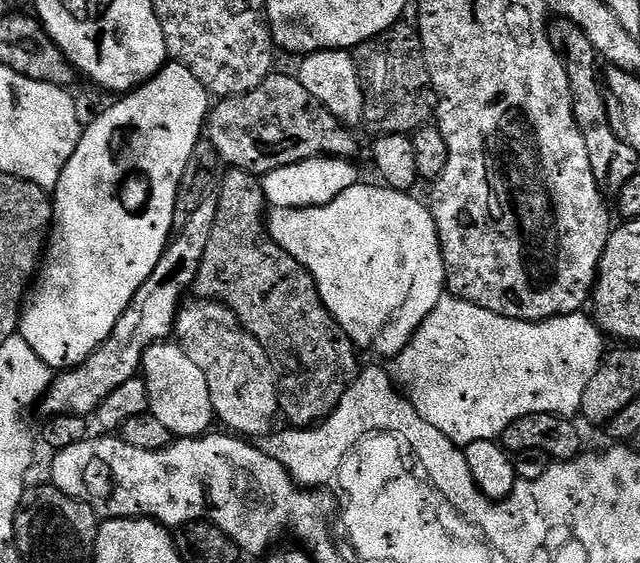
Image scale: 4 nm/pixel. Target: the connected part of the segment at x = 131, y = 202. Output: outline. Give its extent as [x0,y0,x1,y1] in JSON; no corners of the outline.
[18,60,212,371]

